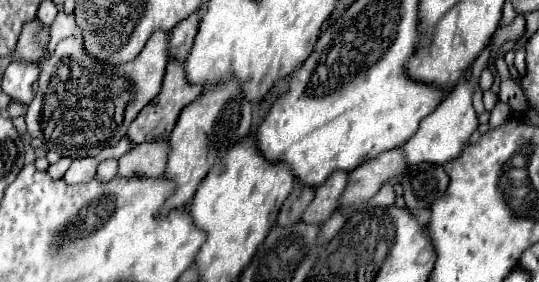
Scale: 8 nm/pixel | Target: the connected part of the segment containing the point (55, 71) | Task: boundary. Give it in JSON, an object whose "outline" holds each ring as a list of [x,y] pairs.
{"outline":[[[154,32],[144,50],[126,64],[110,66],[88,56],[80,36],[62,40],[56,52],[42,64],[40,88],[26,112],[26,126],[32,138],[40,138],[48,150],[70,158],[96,156],[100,150],[118,144],[128,124],[160,92],[168,64],[168,34]]]}

